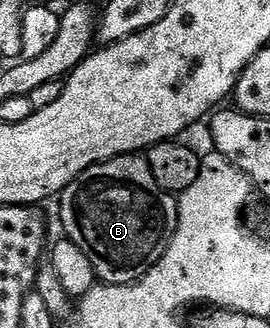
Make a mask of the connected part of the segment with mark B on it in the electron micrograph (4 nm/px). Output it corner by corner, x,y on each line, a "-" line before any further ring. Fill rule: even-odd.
120,155
118,159
107,159
81,173
58,196
59,219
63,222
62,234
78,245
93,261
96,276
104,284
136,283
151,271
157,261
167,251
171,237
175,234
175,225
179,217
176,200
168,192
162,191
153,181
146,158
134,155

